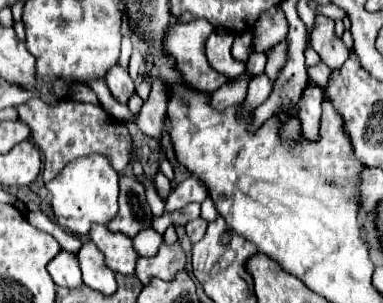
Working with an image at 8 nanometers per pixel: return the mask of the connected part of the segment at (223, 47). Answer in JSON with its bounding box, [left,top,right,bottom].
[206,29,246,77]

